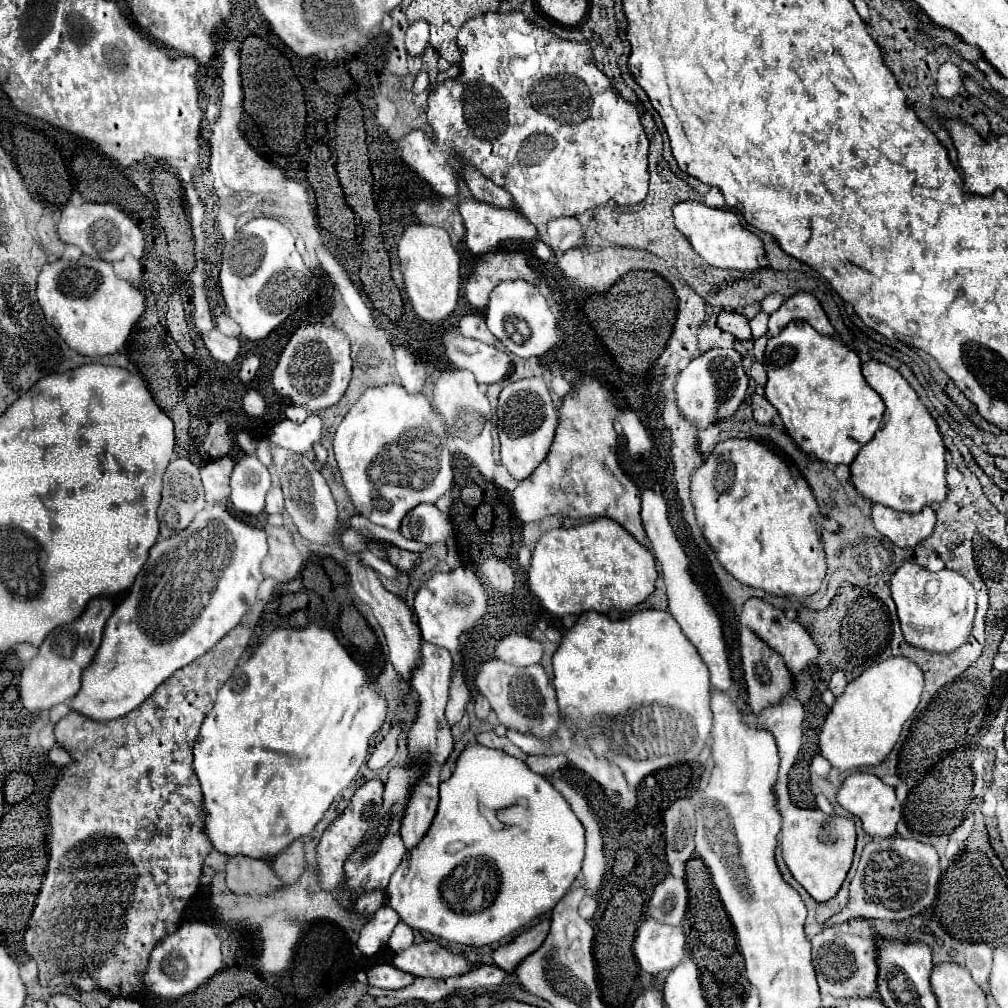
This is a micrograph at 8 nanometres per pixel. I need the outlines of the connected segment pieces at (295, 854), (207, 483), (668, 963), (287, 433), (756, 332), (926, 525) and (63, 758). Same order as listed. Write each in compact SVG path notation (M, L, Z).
M294 840L288 848L284 848L276 856L276 876L282 880L284 886L294 884L302 872L304 872L304 850L302 850L302 840Z
M228 456L212 460L200 468L206 502L228 502L232 468L234 468L234 460Z
M650 920L650 922L644 922L638 928L638 934L636 934L636 940L634 940L634 954L636 954L636 960L642 968L642 972L646 972L650 976L658 976L662 970L666 974L676 964L682 962L684 944L686 944L686 940L684 940L682 928L674 928L674 926L666 926L666 924L658 924L656 920Z
M310 414L302 424L284 420L276 426L276 432L274 432L276 444L280 444L292 452L304 454L320 440L322 426L324 426L324 422L318 414Z
M758 312L758 314L750 320L750 330L752 330L752 338L754 338L754 340L766 334L766 330L768 330L766 324L768 324L768 314L764 314L764 312Z
M874 504L872 522L876 530L886 538L890 538L896 546L912 548L932 534L936 516L932 508L924 508L918 514L904 514L904 512L896 512L892 508Z
M54 746L52 750L50 750L50 760L56 764L56 766L66 766L66 764L70 764L72 762L72 758L70 758L70 754L66 752L66 750L62 750L60 746Z

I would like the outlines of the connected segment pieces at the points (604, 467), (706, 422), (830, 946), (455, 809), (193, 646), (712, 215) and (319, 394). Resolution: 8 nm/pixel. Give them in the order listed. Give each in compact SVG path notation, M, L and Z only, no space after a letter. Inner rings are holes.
M594 376L592 396L588 396L588 400L588 412L560 414L556 438L544 464L538 466L530 478L516 486L512 492L512 508L522 522L536 522L548 514L564 514L570 518L612 518L624 526L642 546L652 550L640 520L640 490L622 472L618 458L614 462L614 450L618 446L614 418L618 408L614 406L610 390ZM598 480L604 484L600 486Z
M718 348L700 354L678 372L676 380L676 398L680 402L680 410L698 428L708 428L716 420L730 420L738 412L738 406L744 402L746 390L748 376L742 368L742 356L732 348Z
M850 920L842 924L834 924L812 938L812 962L818 976L818 986L822 994L832 994L834 998L866 998L876 996L878 990L878 948L876 938L878 930L872 926L870 920Z
M474 744L458 756L452 776L440 784L440 804L436 818L422 842L408 852L406 860L402 860L402 864L396 868L386 888L388 906L394 908L398 916L412 928L426 930L450 942L482 948L512 936L516 930L526 928L534 918L552 912L552 908L570 890L582 868L582 860L584 826L572 812L566 798L544 776L532 774L522 760L502 750L490 750L486 746ZM502 784L510 784L510 788L518 788L518 792L526 792L526 796L536 788L534 796L540 796L540 830L530 828L528 804L526 807L511 806L500 810L498 814L482 804L482 796L486 796L490 788L502 788ZM488 822L495 829L504 828L505 824L508 832L497 832L490 828Z
M212 506L210 510L202 510L186 528L186 532L158 540L150 548L148 562L136 576L136 582L128 590L126 598L110 616L104 628L104 640L90 668L82 672L82 688L72 698L72 710L78 710L80 714L94 720L120 718L142 704L178 668L194 662L198 656L210 650L240 622L246 610L254 604L256 590L264 580L260 562L266 552L268 544L264 530L236 520L226 510L226 506Z
M680 202L674 206L676 228L690 240L696 254L714 268L756 272L760 268L760 258L766 256L764 242L750 230L746 230L736 212L730 208L710 208L698 202Z
M304 324L292 334L282 350L272 374L272 386L278 394L290 398L294 406L302 406L308 412L320 412L342 398L350 382L350 370L350 340L346 332L336 326Z

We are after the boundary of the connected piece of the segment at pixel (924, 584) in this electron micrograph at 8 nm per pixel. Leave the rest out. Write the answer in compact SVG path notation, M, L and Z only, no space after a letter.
M904 562L892 576L890 590L898 608L904 640L910 646L936 654L948 654L968 640L976 614L976 590L964 576L948 568L930 572L918 564Z

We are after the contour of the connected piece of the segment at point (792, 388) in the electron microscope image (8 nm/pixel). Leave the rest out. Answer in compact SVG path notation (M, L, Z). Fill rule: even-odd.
M790 322L776 338L768 340L764 354L764 368L768 374L764 396L778 410L784 428L792 436L792 440L804 452L814 452L822 462L850 464L860 448L880 428L884 416L884 402L878 392L874 392L870 384L866 384L860 366L860 358L844 342L832 336L822 336L806 322Z

